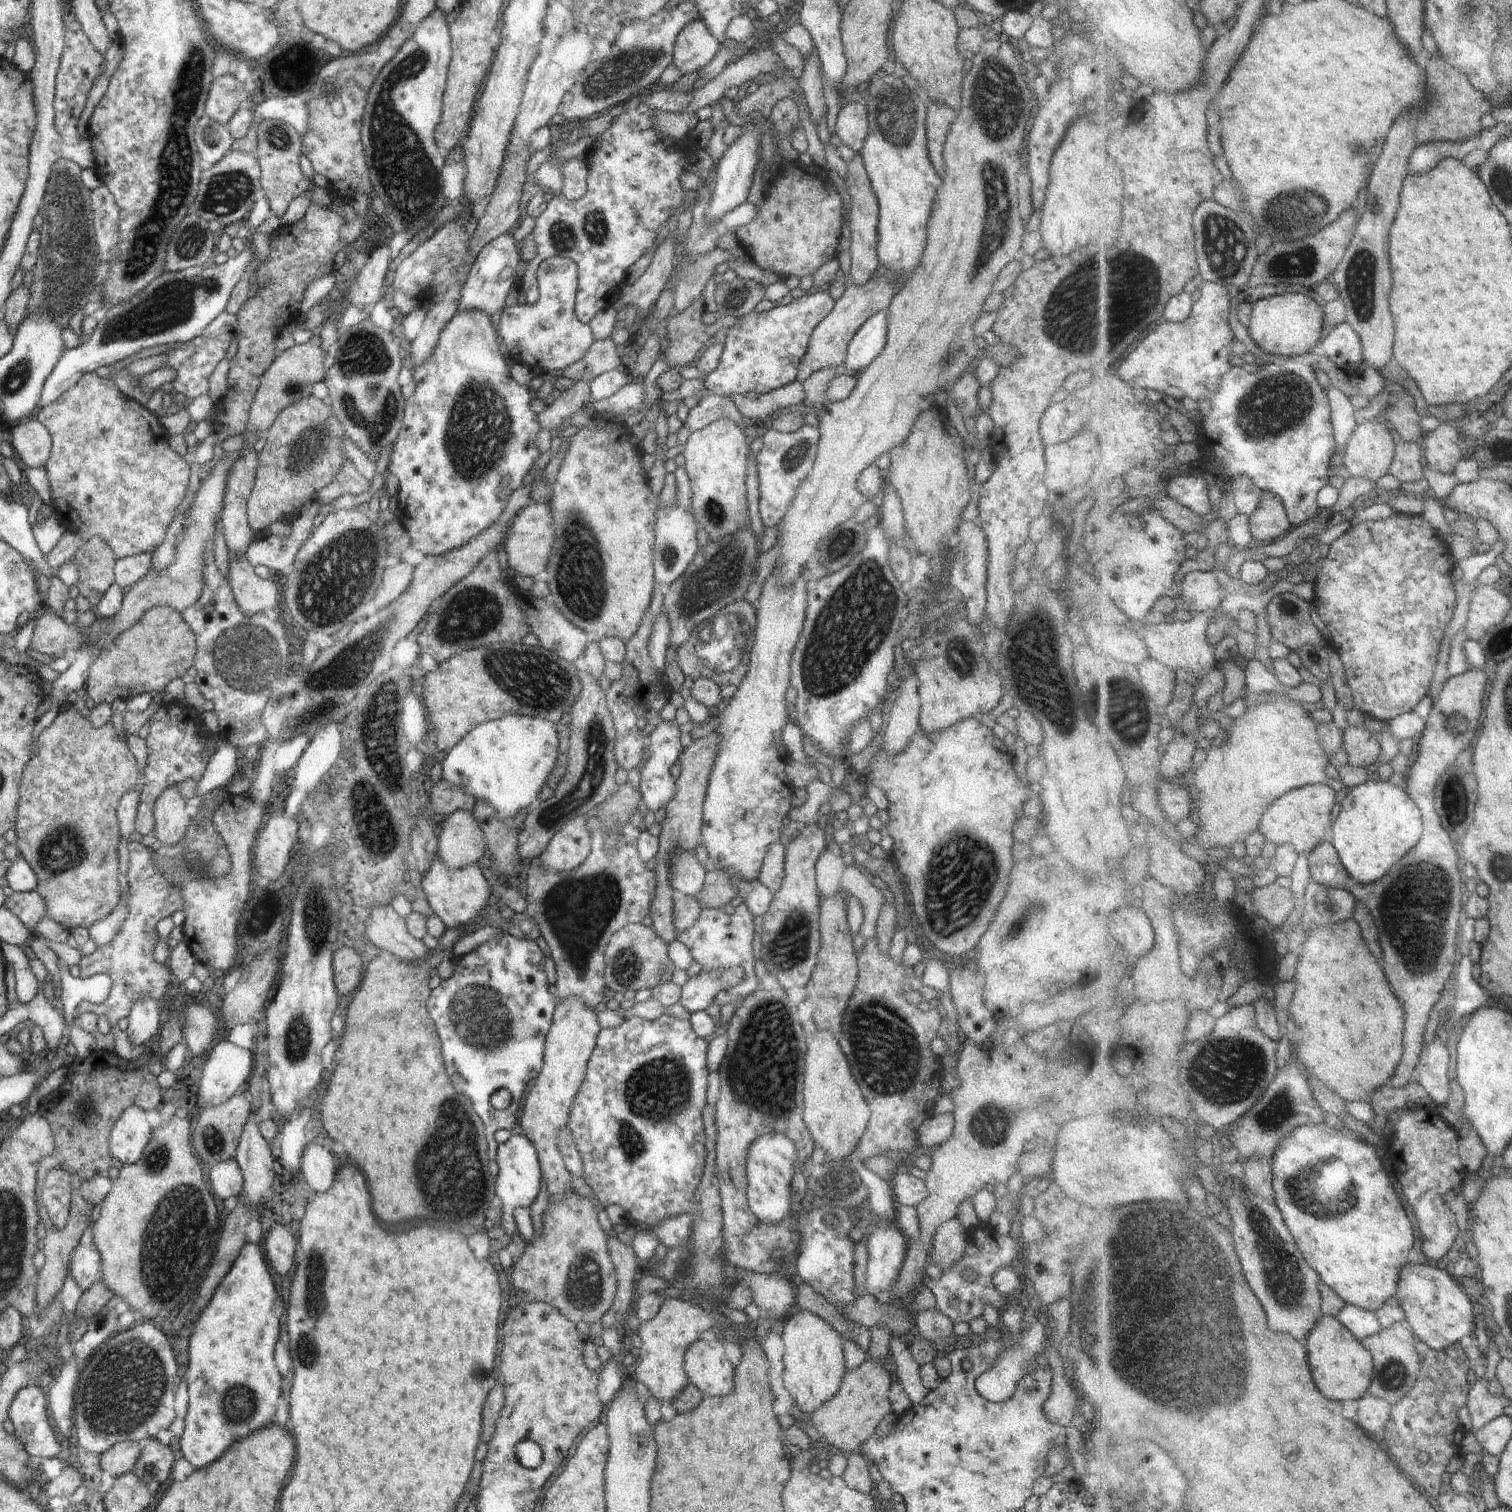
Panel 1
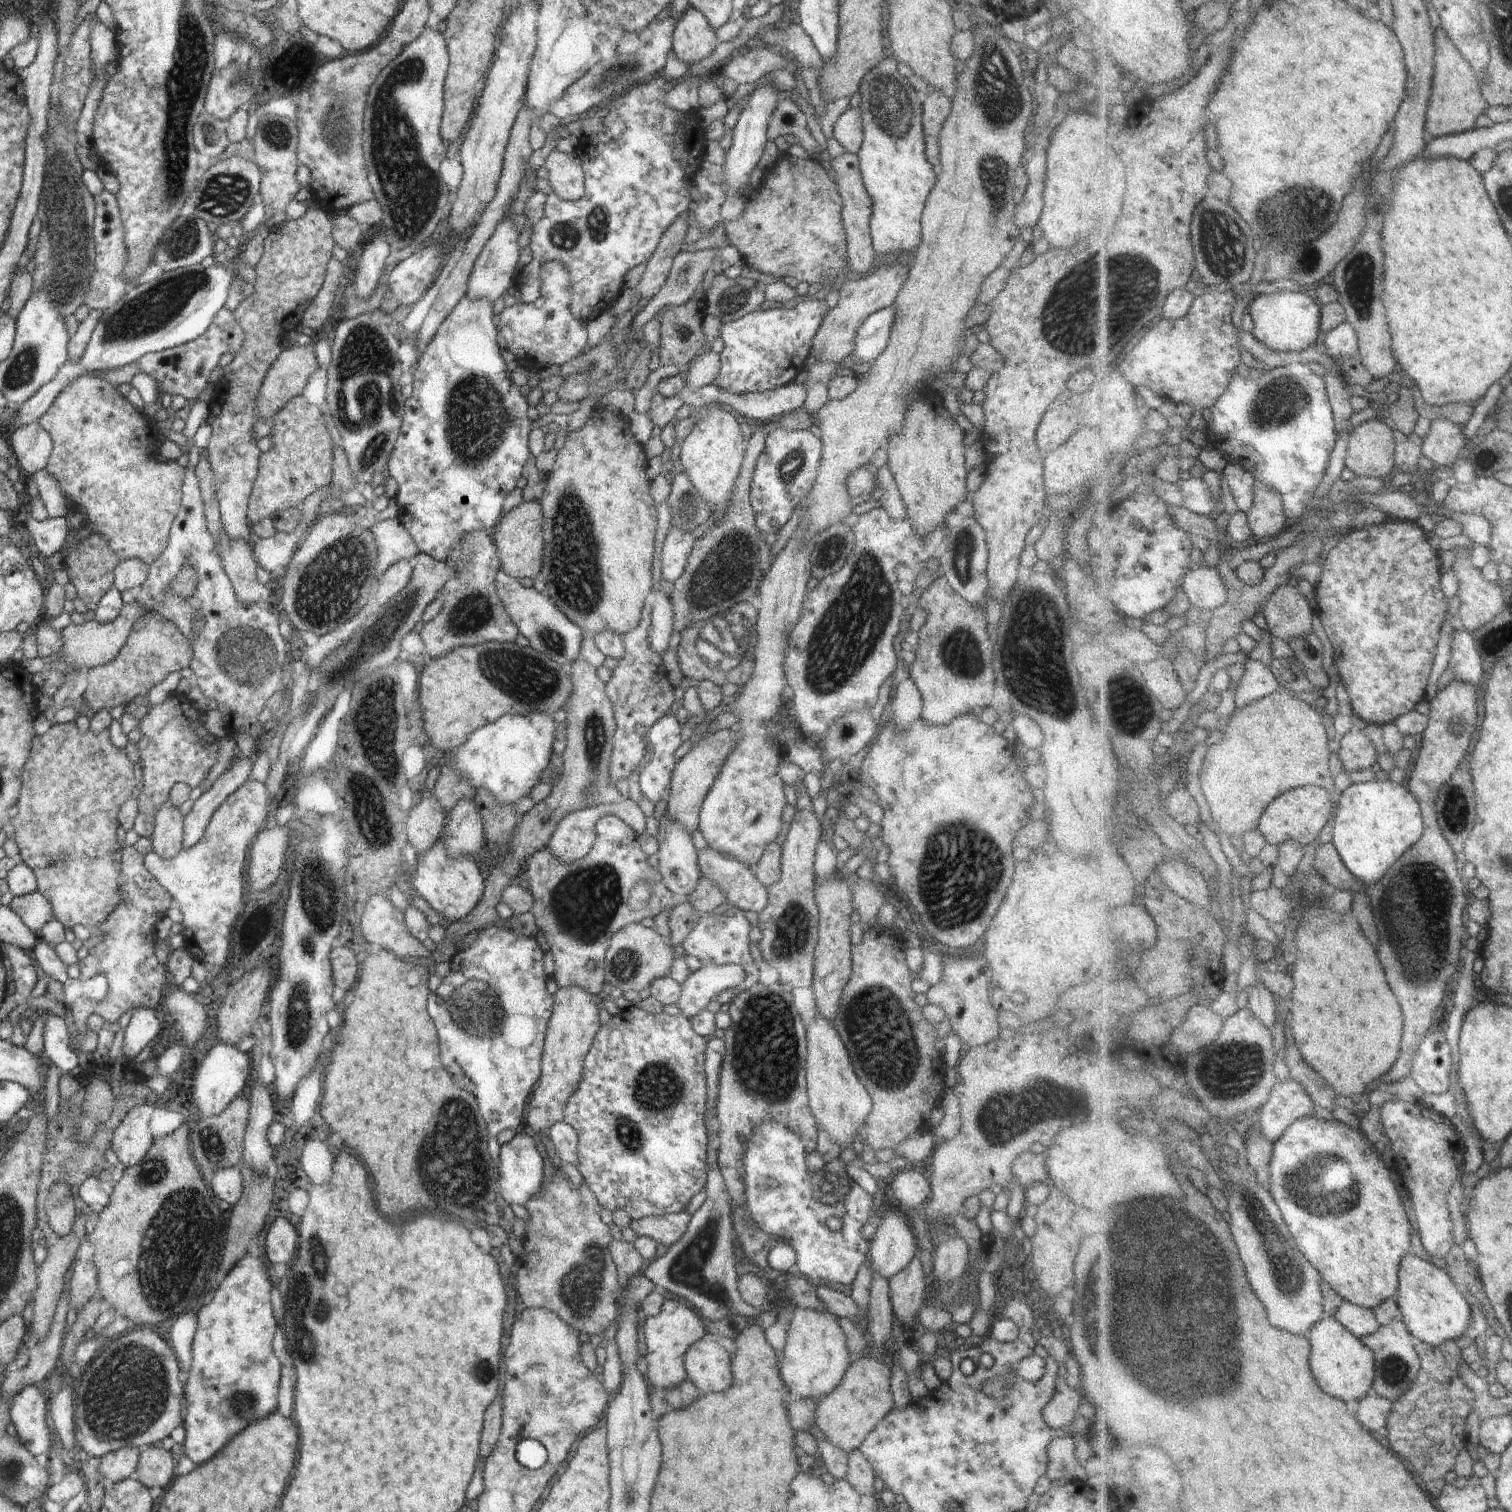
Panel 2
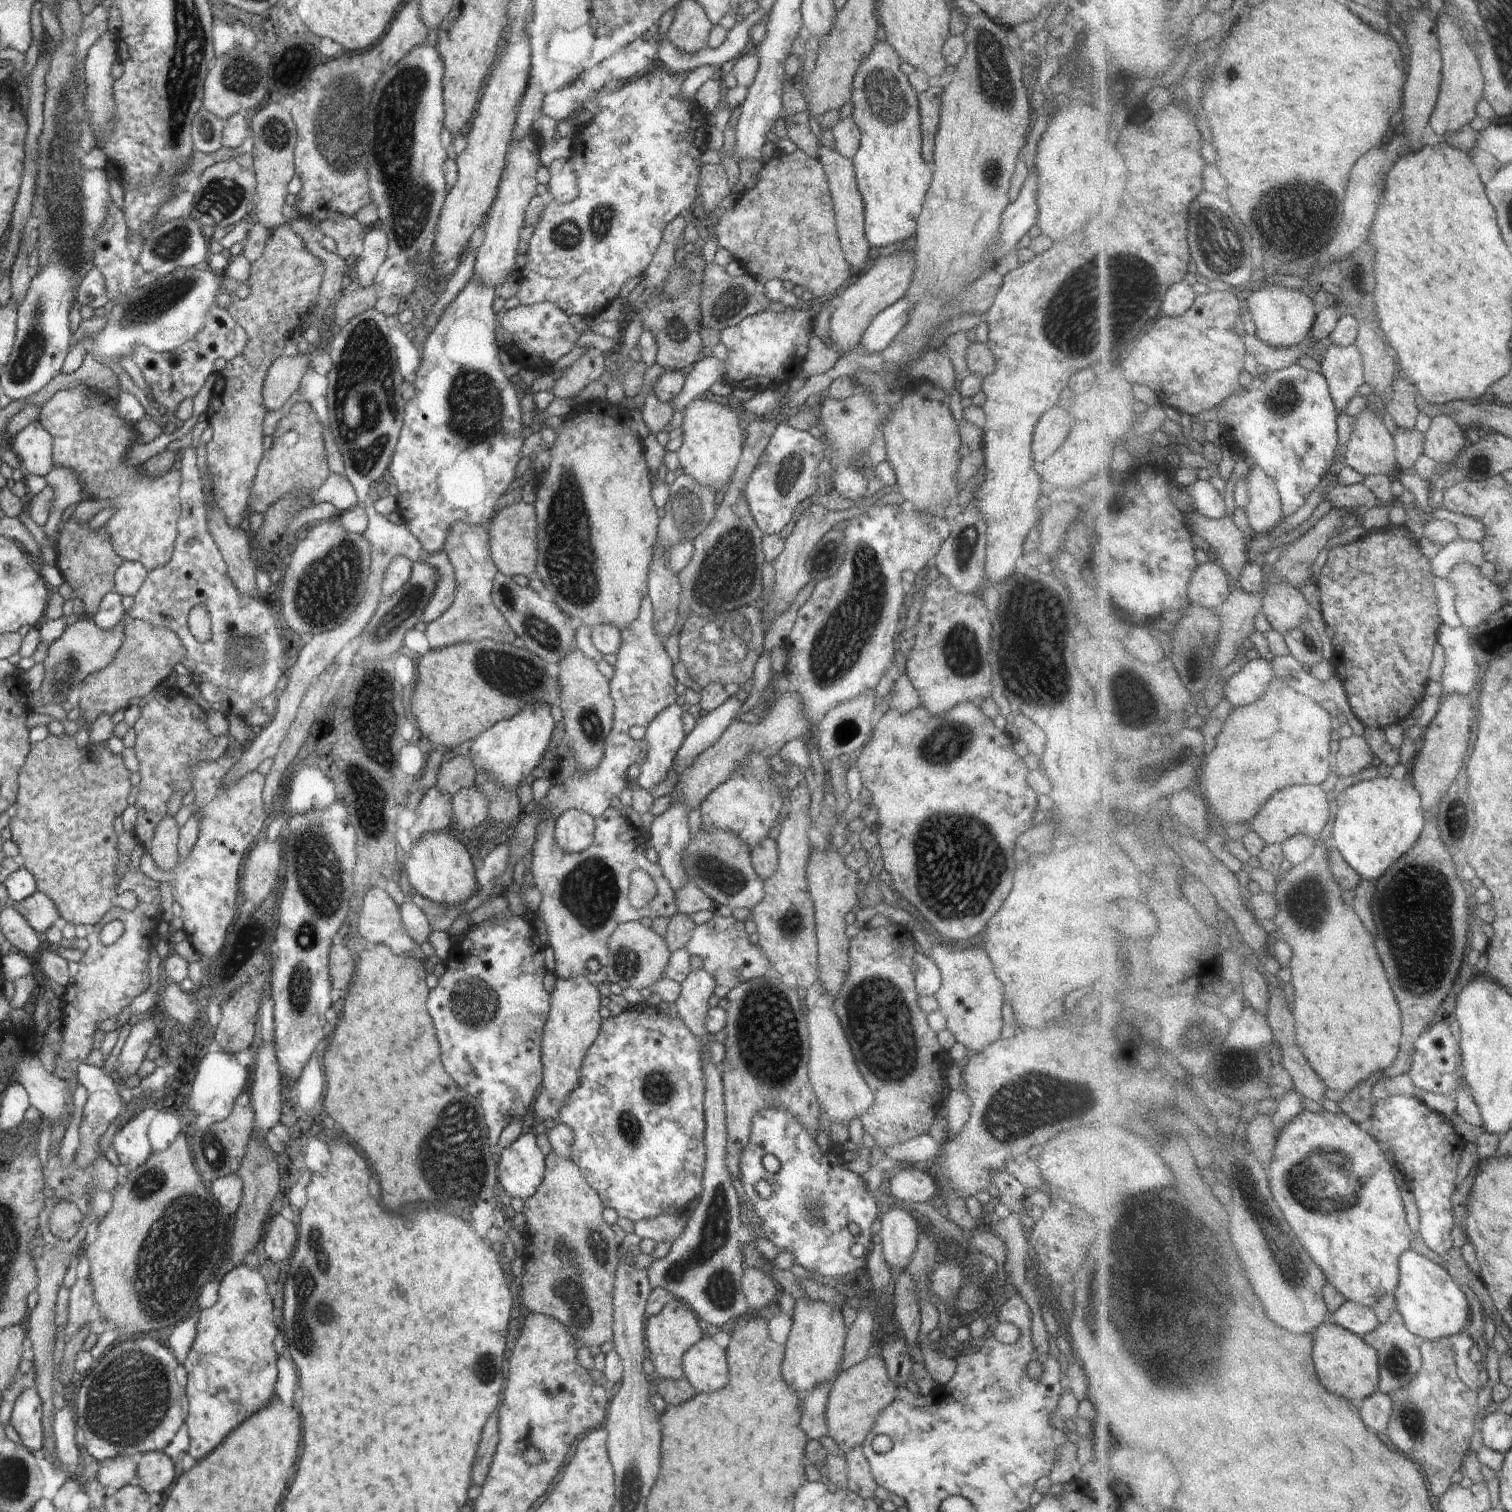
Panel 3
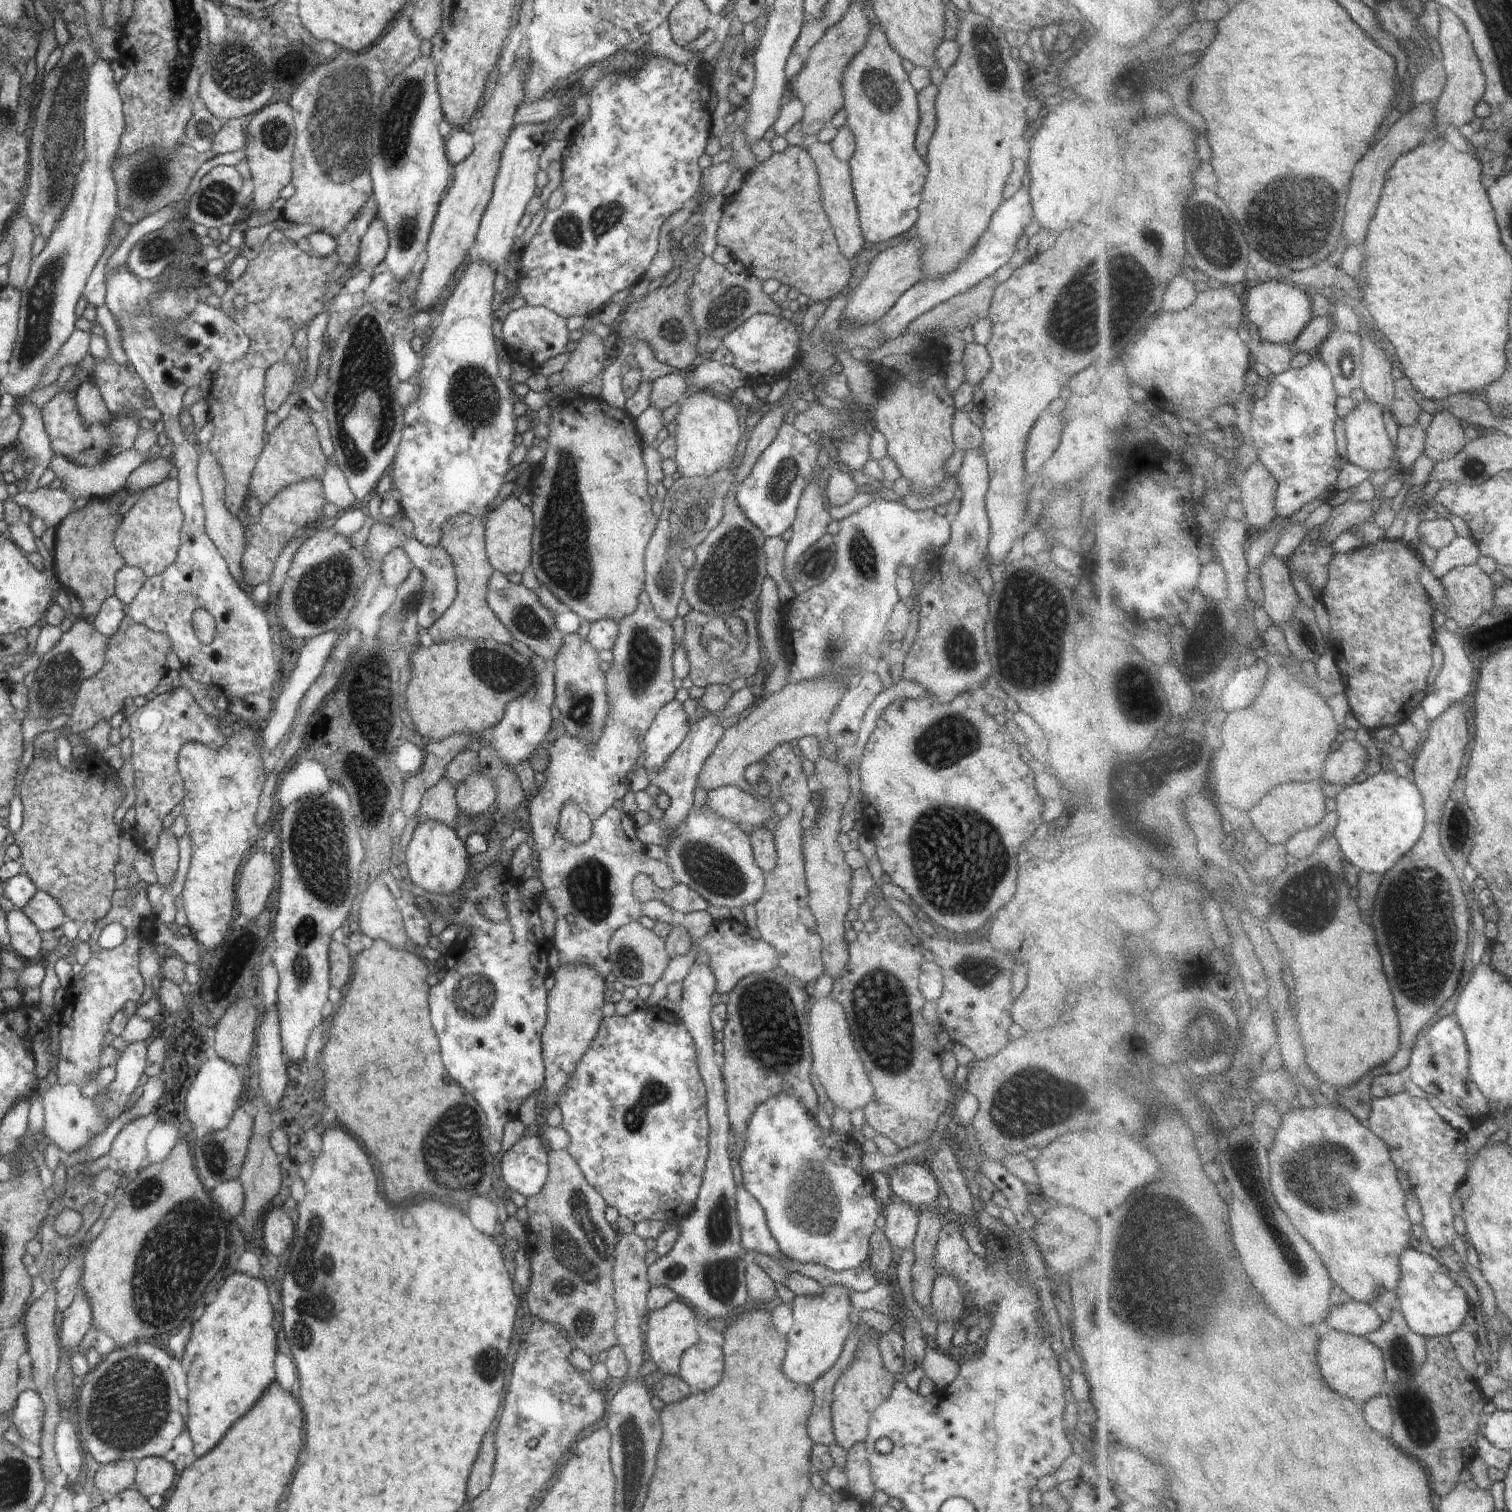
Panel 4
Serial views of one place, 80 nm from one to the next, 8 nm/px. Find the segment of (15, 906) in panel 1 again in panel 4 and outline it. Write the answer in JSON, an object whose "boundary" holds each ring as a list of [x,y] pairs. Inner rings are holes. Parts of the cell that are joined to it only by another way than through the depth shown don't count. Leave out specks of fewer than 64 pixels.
{"boundary":[[[36,891],[21,911],[43,935],[51,933],[64,924],[65,914],[62,907],[44,891]]]}

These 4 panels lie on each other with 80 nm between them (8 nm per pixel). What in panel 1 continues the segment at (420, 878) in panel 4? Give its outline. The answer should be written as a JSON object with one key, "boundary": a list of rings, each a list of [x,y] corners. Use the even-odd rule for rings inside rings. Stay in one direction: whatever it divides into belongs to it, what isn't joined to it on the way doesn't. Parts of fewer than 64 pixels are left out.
{"boundary":[[[437,854],[433,856],[428,870],[421,874],[421,890],[425,899],[448,929],[463,927],[480,915],[492,893],[488,885],[476,863],[453,869]]]}

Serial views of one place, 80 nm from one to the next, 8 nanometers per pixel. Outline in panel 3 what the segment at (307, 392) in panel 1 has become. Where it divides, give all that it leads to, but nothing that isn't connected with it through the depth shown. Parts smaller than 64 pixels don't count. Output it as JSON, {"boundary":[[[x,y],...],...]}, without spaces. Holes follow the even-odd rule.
{"boundary":[[[310,352],[295,357],[282,355],[271,364],[261,392],[266,411],[282,410],[288,398],[298,390],[302,376],[310,367],[311,357]]]}

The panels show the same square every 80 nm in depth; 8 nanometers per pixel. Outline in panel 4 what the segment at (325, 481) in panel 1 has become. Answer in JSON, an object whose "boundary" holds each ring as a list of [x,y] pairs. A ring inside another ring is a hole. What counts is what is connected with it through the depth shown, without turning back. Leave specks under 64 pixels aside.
{"boundary":[[[294,405],[287,418],[277,425],[263,446],[250,477],[249,492],[265,505],[289,484],[306,479],[321,480],[326,463],[327,458],[320,446],[316,427],[303,410]]]}

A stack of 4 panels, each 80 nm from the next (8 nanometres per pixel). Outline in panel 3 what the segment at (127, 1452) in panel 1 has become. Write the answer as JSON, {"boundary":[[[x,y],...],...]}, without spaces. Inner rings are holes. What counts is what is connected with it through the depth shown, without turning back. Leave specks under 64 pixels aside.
{"boundary":[[[117,1456],[102,1461],[97,1479],[105,1488],[110,1486],[114,1490],[130,1485],[137,1473],[137,1460],[137,1457]]]}

